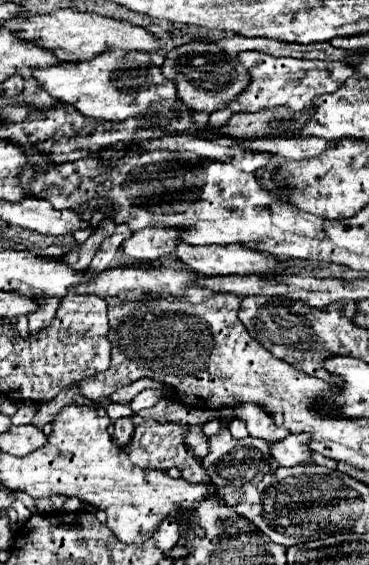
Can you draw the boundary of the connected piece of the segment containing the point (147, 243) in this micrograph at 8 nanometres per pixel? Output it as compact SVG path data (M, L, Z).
M145 227L133 233L123 243L123 253L139 259L139 261L151 261L159 259L163 255L171 255L175 251L175 243L179 241L179 231L171 227Z

